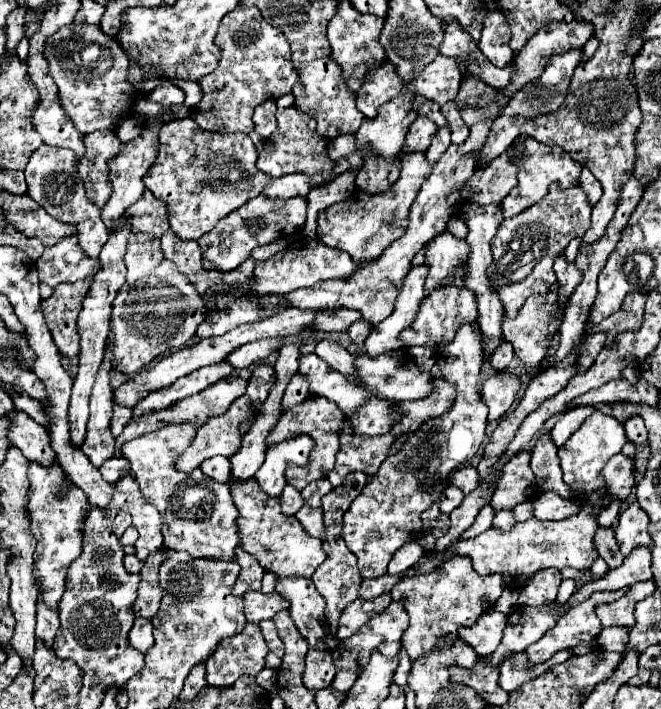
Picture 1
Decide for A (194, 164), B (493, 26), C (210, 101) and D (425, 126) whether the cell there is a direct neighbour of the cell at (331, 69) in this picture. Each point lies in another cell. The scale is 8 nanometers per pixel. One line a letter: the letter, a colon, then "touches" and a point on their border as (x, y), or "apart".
A: apart
B: apart
C: touches (297, 78)
D: apart

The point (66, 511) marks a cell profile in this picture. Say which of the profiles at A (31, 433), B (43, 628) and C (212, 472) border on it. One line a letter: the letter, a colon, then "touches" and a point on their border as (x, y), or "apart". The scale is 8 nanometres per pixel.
A: touches (43, 465)
B: touches (46, 605)
C: apart

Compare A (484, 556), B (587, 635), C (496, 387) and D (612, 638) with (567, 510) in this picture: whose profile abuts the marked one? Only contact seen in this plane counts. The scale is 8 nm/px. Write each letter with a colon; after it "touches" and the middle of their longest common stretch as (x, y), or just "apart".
A: touches (561, 518)
B: apart
C: apart
D: apart

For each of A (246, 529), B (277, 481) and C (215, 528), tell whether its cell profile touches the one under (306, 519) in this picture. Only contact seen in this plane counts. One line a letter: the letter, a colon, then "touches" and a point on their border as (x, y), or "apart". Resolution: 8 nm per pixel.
A: touches (305, 530)
B: apart
C: apart

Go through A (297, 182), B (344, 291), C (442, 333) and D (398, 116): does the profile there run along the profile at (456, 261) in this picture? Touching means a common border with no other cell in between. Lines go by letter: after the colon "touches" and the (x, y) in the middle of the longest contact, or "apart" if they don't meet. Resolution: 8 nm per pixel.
A: apart
B: touches (432, 238)
C: touches (445, 286)
D: apart

